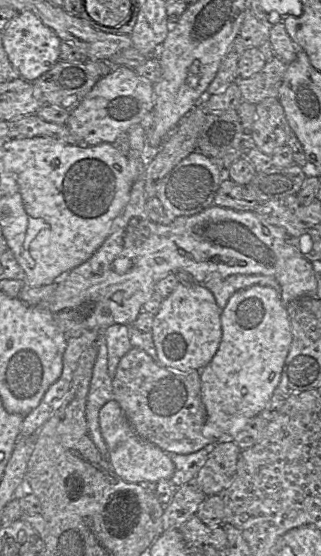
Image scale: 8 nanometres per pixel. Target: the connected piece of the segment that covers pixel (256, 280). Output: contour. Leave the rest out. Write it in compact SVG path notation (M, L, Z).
M218 272L210 273L202 283L209 289L219 308L224 309L229 298L237 291L253 285L269 286L281 297L281 286L272 276L234 274L223 277Z

